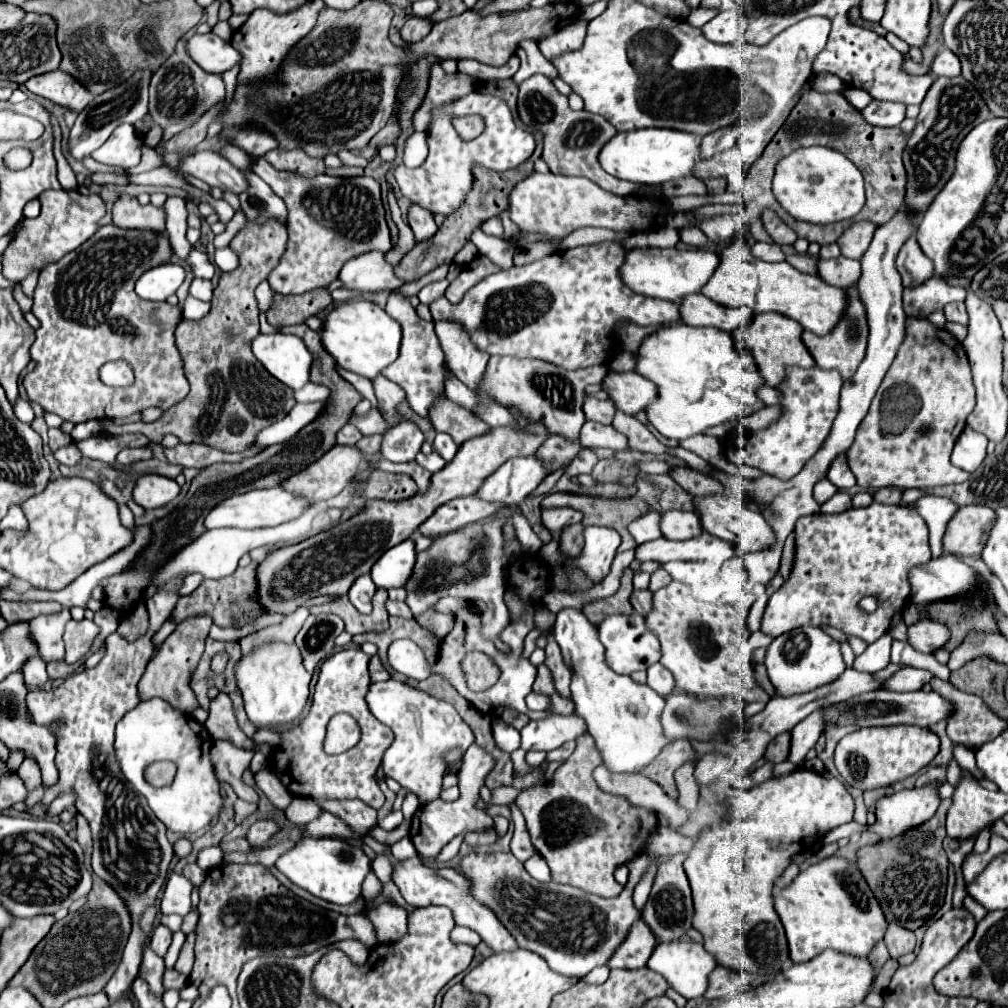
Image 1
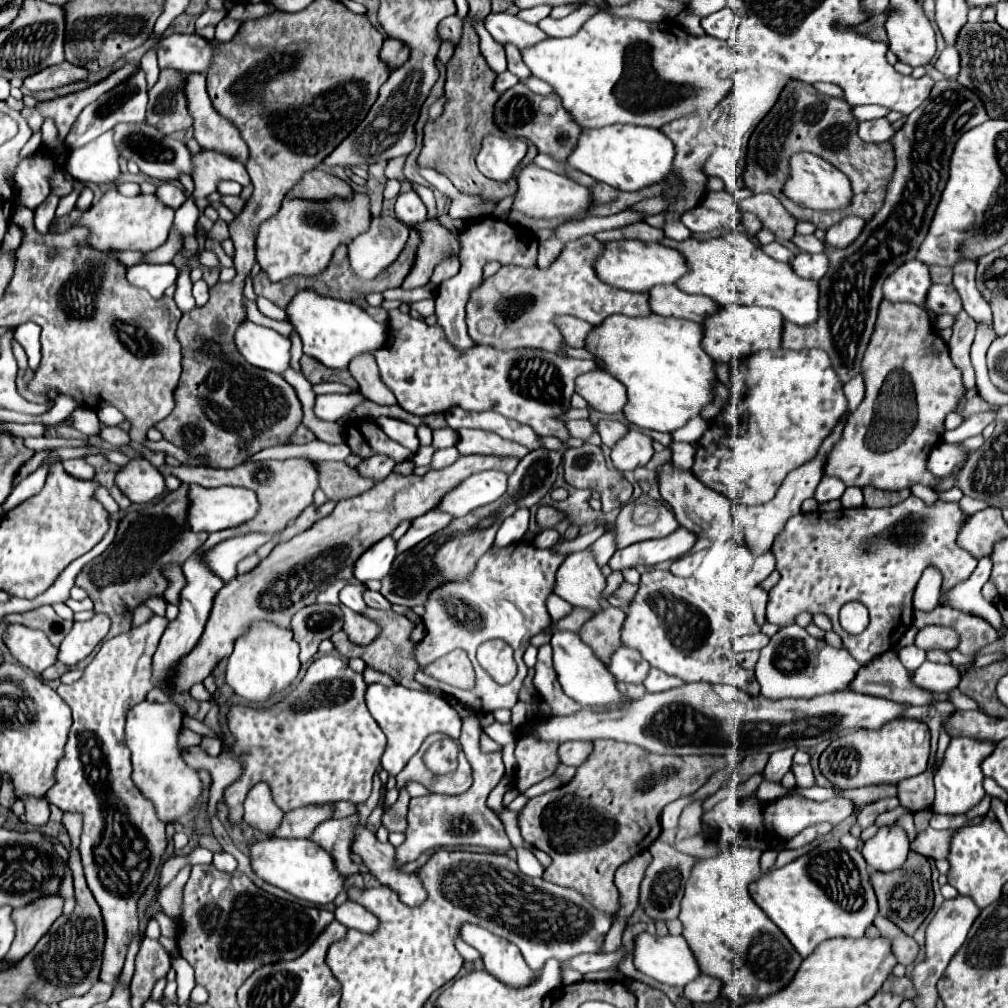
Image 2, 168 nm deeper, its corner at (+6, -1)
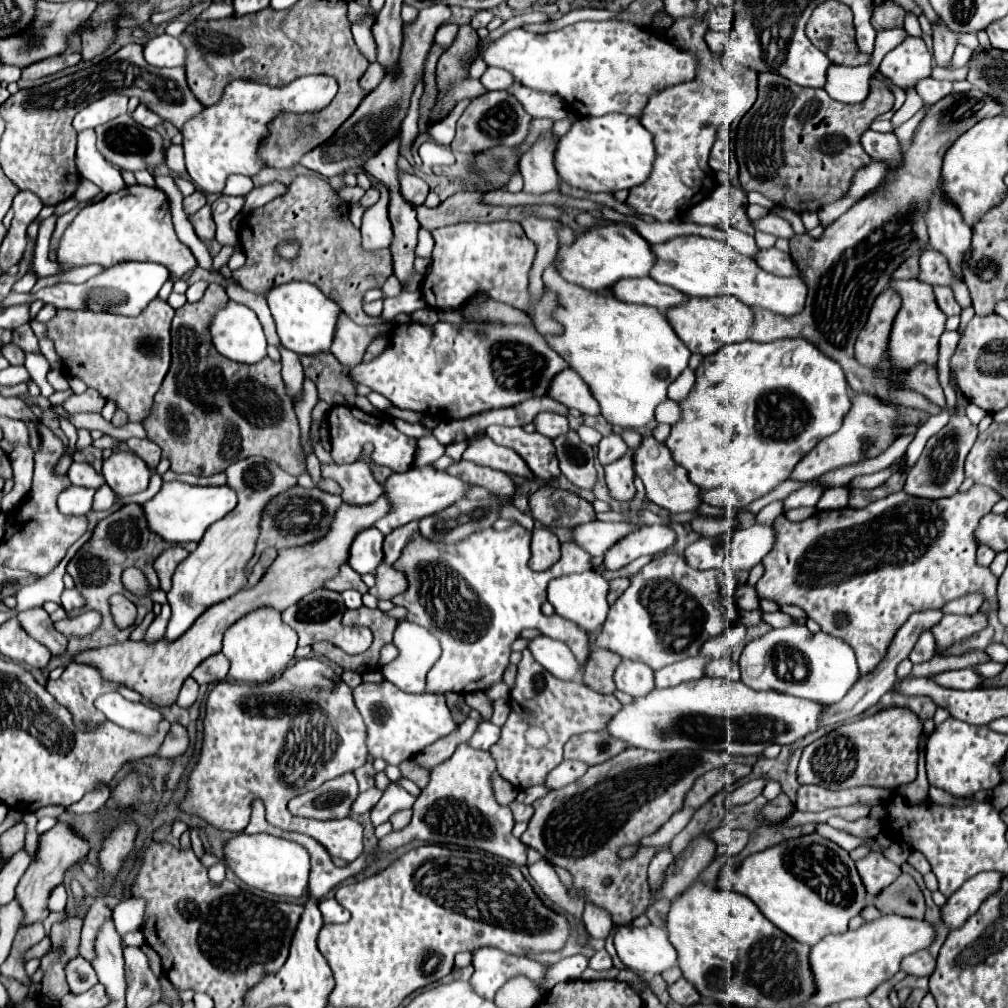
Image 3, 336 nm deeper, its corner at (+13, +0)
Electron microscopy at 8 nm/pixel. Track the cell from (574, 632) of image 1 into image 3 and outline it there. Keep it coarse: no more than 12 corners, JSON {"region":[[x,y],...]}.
{"region":[[528,642],[534,660],[560,680],[582,680],[582,666],[564,642]]}

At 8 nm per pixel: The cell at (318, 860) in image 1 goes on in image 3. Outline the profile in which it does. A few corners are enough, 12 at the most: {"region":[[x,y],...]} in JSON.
{"region":[[236,834],[229,868],[248,886],[300,898],[308,852],[270,834]]}

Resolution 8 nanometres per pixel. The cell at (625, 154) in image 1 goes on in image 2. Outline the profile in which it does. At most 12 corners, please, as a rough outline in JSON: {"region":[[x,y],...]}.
{"region":[[637,125],[583,129],[569,163],[619,191],[673,171],[675,145]]}

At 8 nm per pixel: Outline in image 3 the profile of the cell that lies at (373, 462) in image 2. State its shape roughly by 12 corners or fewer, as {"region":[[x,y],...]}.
{"region":[[320,462],[322,476],[340,484],[346,504],[372,504],[382,494],[364,462]]}

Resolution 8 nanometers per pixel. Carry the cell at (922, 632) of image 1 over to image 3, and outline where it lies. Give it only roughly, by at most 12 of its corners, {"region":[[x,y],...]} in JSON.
{"region":[[978,610],[972,616],[946,614],[934,628],[938,648],[948,648],[988,624]]}

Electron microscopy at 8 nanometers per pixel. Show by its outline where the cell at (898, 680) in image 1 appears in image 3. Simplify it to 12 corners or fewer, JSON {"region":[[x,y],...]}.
{"region":[[972,668],[942,672],[932,680],[944,688],[976,690],[984,678]]}

